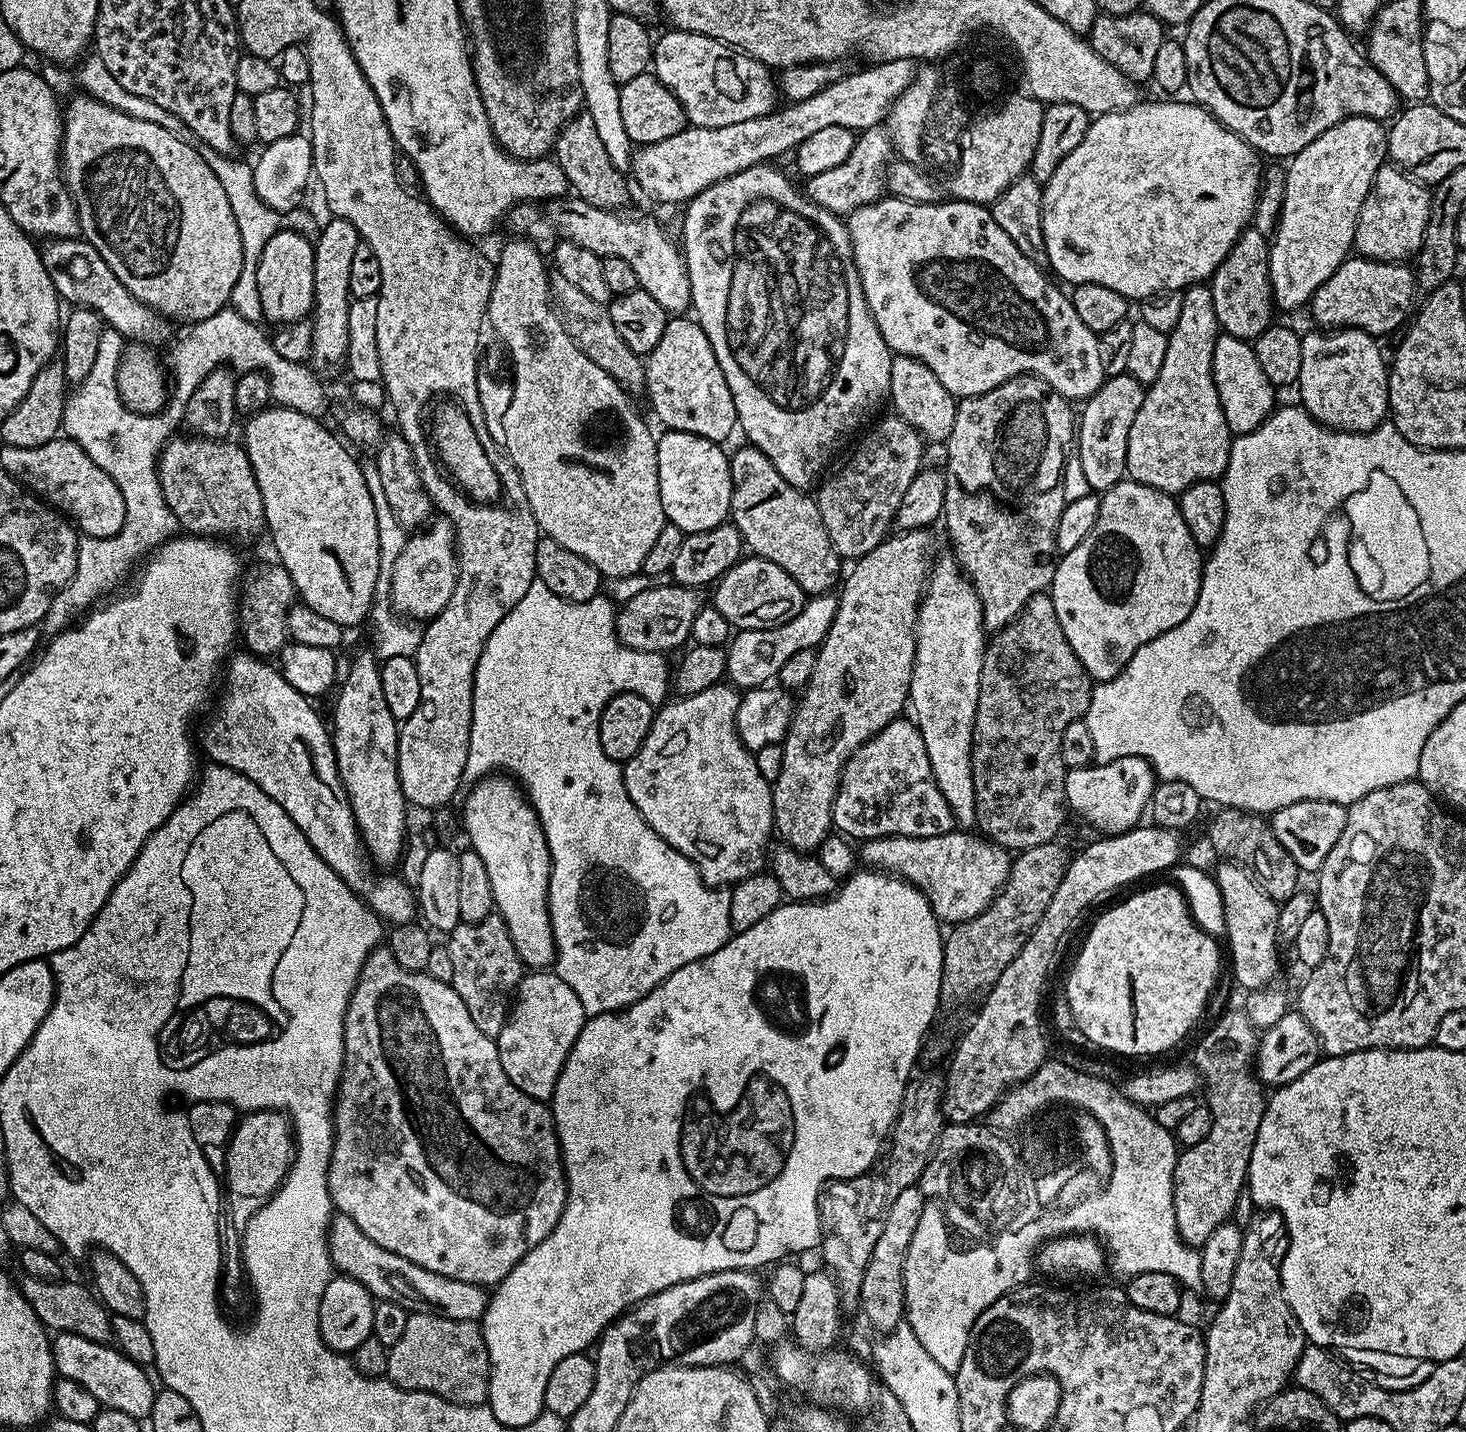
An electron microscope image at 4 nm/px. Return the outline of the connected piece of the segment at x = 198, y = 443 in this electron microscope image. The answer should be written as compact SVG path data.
M193 434L180 435L173 435L172 439L164 445L160 452L158 467L166 506L170 506L181 529L193 536L227 538L229 541L248 540L251 536L258 535L260 531L263 533L266 525L262 494L258 490L258 482L254 478L250 458L244 453L243 447L239 443L230 444L227 439L214 440Z

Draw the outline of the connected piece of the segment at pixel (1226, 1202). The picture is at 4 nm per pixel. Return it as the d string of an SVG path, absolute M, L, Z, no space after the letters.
M1242 1010L1228 1012L1204 1037L1196 1048L1194 1067L1202 1081L1208 1087L1206 1103L1212 1115L1210 1134L1198 1142L1198 1146L1183 1149L1177 1155L1174 1170L1174 1222L1178 1226L1178 1234L1189 1246L1201 1246L1218 1226L1229 1219L1236 1205L1240 1192L1245 1191L1248 1179L1248 1163L1254 1150L1254 1142L1258 1134L1258 1126L1262 1122L1266 1092L1254 1075L1254 1061L1258 1030L1250 1022L1250 1018Z

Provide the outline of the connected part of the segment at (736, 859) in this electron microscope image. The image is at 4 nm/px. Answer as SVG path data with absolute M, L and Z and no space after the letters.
M721 682L702 690L702 694L680 696L674 700L665 703L653 715L650 734L642 742L638 754L634 754L623 765L626 794L630 794L630 802L638 806L648 825L668 845L674 846L692 860L707 886L728 888L765 867L771 845L770 837L774 832L774 826L742 826L742 822L738 820L742 810L730 814L732 808L728 808L726 778L712 778L712 758L716 758L718 754L718 758L724 760L728 742L734 742L732 736L736 730L730 730L730 722L736 722L740 696L731 683Z

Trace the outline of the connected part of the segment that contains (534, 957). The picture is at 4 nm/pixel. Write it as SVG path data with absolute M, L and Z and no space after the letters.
M485 777L478 783L471 785L468 797L464 800L464 828L468 831L468 840L471 851L478 854L478 858L482 858L482 862L486 862L486 871L490 877L490 890L494 890L494 908L501 919L504 920L509 928L510 938L513 939L514 949L520 956L520 963L532 970L548 970L553 967L554 945L552 938L552 923L550 922L550 914L548 913L548 883L550 882L550 870L552 869L552 859L550 858L550 850L546 842L546 834L544 828L540 824L540 819L536 811L532 809L532 805L525 799L526 793L519 783L512 778L493 778Z

